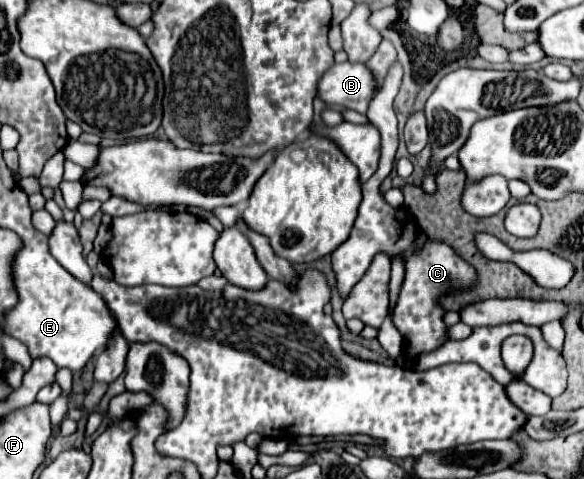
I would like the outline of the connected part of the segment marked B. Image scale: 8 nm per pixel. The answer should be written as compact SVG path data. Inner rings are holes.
M334 64L318 82L318 98L366 114L376 92L376 80L364 64Z

